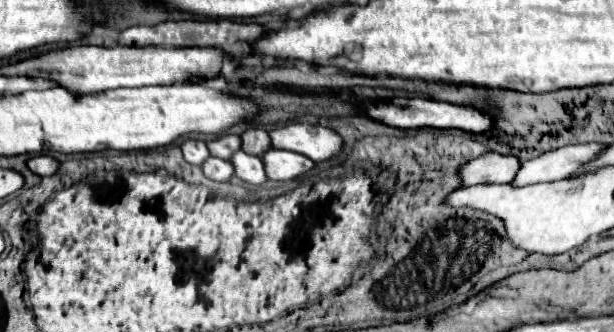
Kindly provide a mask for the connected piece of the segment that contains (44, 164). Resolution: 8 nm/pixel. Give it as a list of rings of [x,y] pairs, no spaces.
[[[39,154],[39,156],[33,156],[29,162],[27,162],[29,170],[37,176],[51,176],[55,174],[55,170],[59,168],[59,162],[47,154]]]

